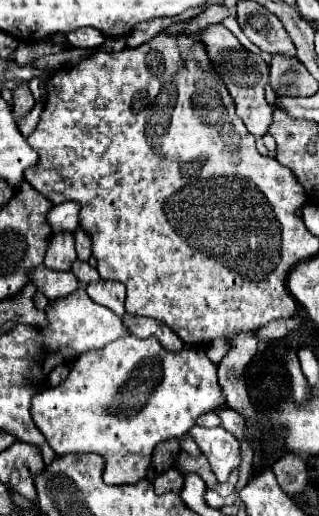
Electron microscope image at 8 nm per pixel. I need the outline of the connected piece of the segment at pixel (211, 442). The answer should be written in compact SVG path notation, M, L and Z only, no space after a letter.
M196 425L190 431L190 435L198 443L200 451L208 457L212 471L220 481L226 481L230 473L240 467L240 461L242 461L240 441L232 433L228 433L224 427L204 429Z

